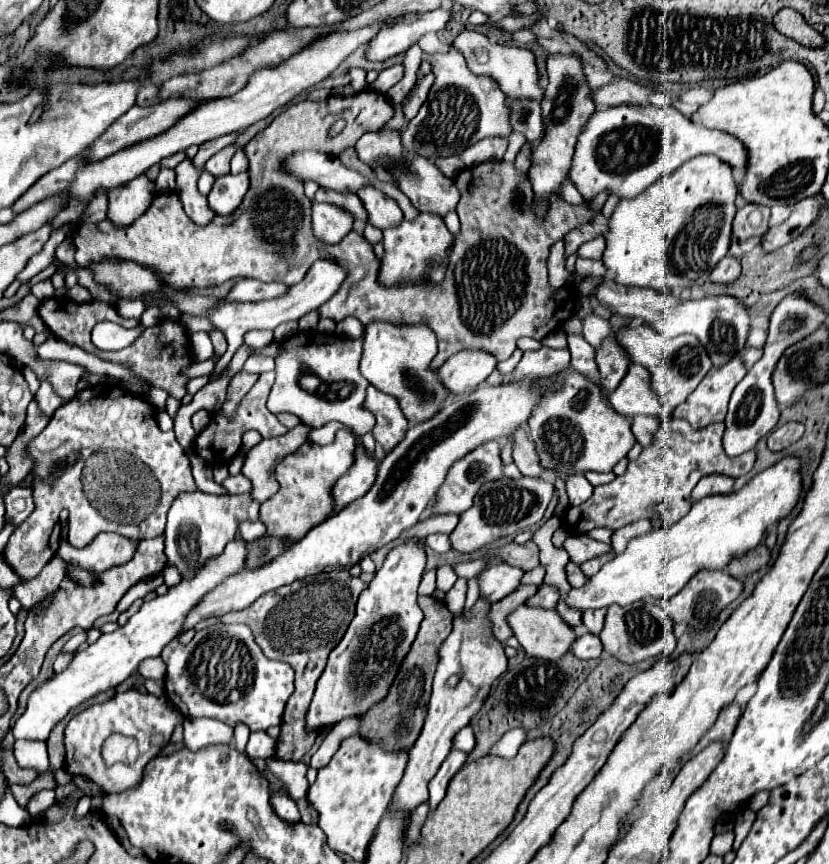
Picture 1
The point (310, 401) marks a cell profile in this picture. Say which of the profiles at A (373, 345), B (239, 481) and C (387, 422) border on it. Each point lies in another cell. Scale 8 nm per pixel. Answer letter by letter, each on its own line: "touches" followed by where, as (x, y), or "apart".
A: touches (359, 364)
B: apart
C: touches (368, 408)

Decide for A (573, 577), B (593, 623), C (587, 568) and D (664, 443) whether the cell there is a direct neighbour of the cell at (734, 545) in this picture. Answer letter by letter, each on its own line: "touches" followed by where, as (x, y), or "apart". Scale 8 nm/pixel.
A: touches (580, 585)
B: touches (594, 608)
C: touches (601, 566)
D: touches (688, 510)

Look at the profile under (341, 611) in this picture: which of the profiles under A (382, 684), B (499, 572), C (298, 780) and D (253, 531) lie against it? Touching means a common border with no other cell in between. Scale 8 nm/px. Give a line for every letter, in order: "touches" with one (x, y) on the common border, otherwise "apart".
A: touches (326, 662)
B: apart
C: touches (285, 760)
D: apart

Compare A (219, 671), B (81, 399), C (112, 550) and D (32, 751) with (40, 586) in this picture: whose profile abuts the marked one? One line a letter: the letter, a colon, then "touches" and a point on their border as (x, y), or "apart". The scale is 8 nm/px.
A: apart
B: touches (40, 570)
C: touches (61, 557)
D: apart

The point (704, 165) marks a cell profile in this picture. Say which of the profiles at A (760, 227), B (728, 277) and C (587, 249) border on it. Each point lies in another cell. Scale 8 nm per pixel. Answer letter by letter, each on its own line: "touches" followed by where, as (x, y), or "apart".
A: touches (732, 222)
B: touches (716, 264)
C: touches (604, 247)

